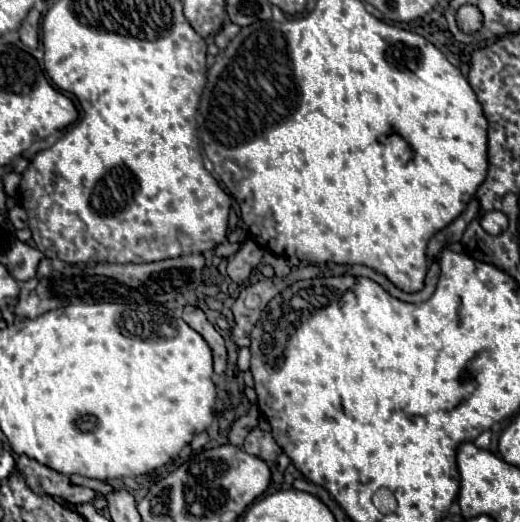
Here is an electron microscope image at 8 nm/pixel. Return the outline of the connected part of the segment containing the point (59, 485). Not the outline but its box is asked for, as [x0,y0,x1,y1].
[17,458,97,506]

